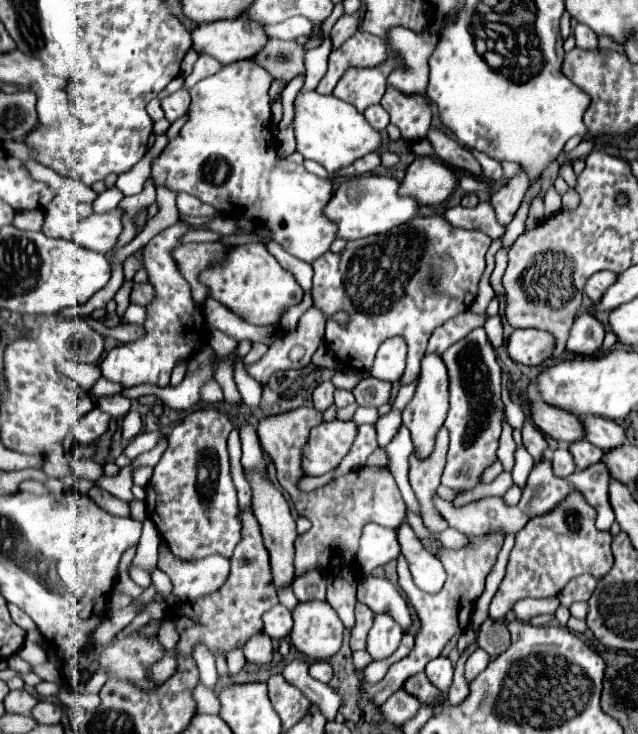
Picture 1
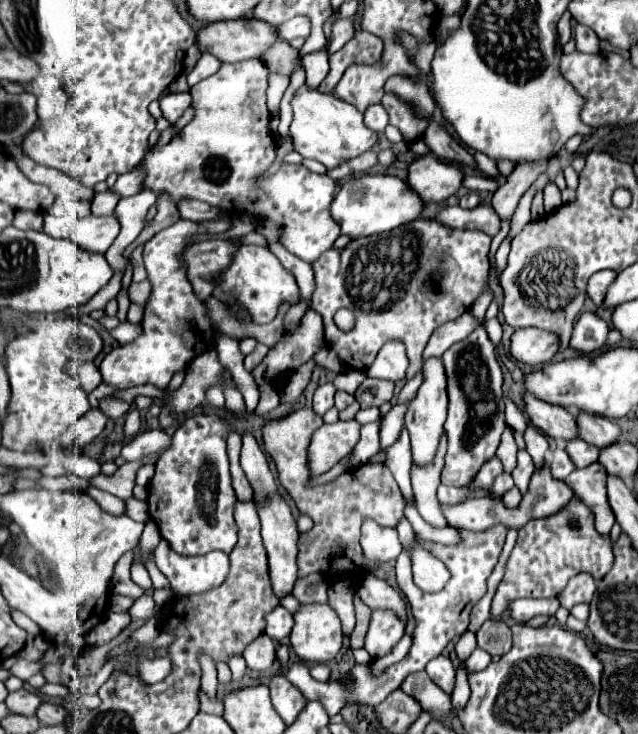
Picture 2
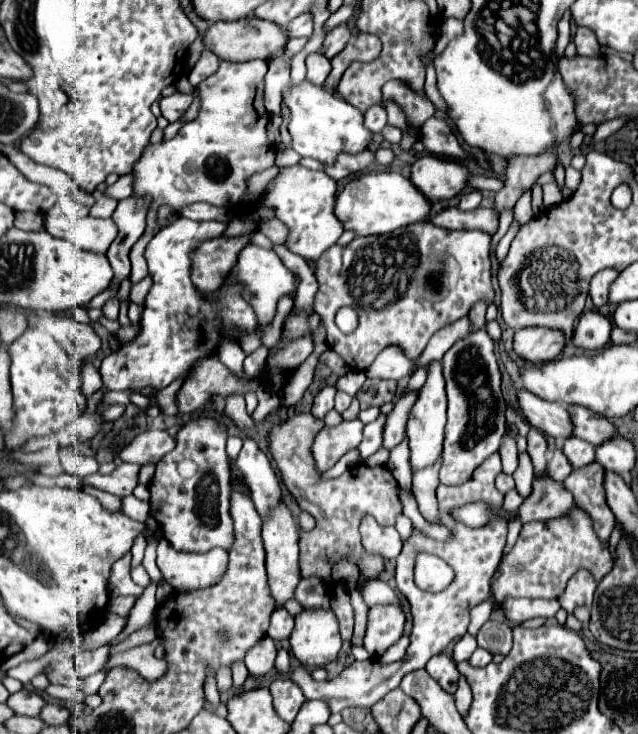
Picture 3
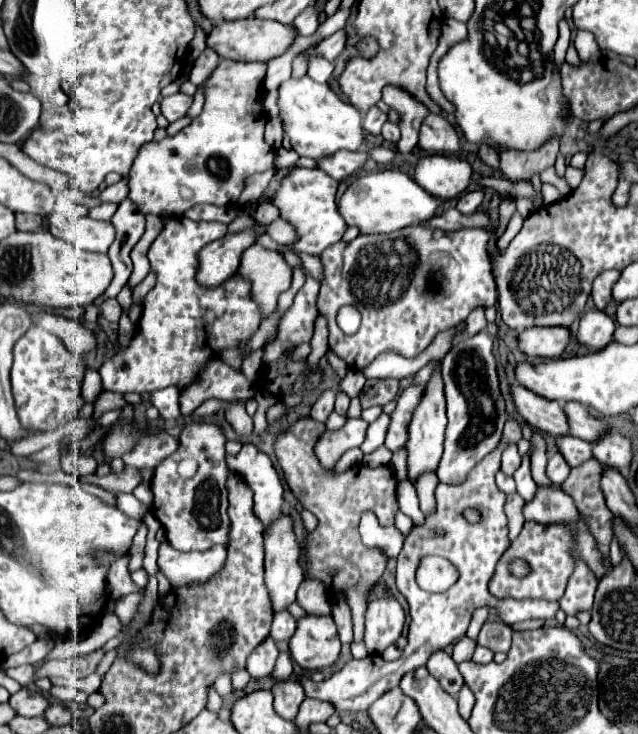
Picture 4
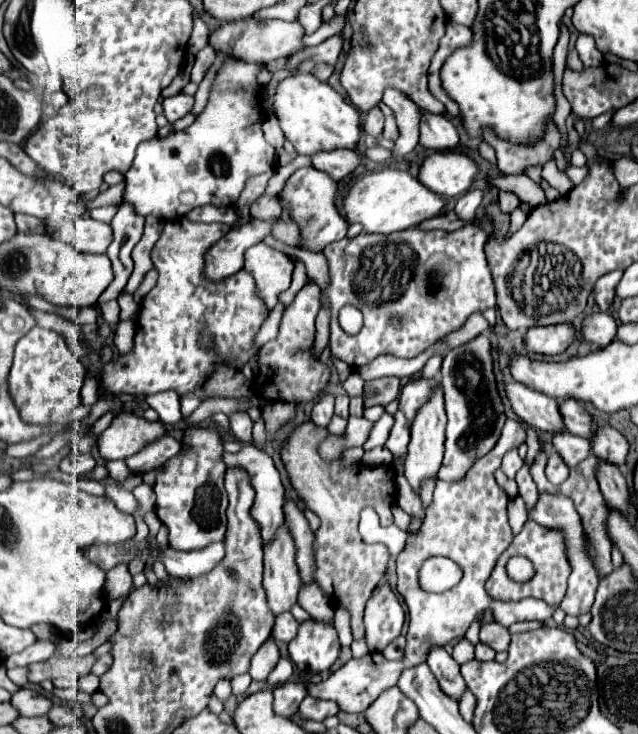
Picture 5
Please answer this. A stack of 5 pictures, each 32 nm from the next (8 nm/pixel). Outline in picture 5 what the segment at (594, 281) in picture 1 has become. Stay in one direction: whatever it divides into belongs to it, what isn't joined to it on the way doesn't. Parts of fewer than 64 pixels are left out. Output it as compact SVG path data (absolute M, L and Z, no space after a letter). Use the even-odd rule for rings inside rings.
M616 270L616 272L608 272L604 274L598 282L596 282L596 288L594 288L594 298L596 298L596 304L600 306L602 312L608 312L612 302L614 302L614 296L616 296L616 286L620 284L622 280L622 270Z

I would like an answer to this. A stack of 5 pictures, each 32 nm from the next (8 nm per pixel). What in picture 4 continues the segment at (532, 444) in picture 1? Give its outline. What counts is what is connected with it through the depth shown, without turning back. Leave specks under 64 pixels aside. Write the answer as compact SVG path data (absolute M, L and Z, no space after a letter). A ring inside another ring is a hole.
M536 432L534 438L532 438L532 442L536 446L536 450L532 454L532 478L534 478L534 482L540 488L552 488L550 480L544 474L544 468L546 468L546 444L544 444L544 438Z

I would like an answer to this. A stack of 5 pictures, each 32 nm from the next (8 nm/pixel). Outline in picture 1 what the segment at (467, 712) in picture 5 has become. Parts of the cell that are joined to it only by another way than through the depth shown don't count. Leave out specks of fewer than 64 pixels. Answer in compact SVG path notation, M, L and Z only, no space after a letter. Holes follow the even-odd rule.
M470 648L464 656L460 656L460 660L458 660L458 664L456 664L456 670L454 670L454 684L452 684L450 692L448 692L450 704L462 704L464 698L470 694L468 684L466 684L466 680L464 680L464 660L470 656L472 650L474 650L474 648Z

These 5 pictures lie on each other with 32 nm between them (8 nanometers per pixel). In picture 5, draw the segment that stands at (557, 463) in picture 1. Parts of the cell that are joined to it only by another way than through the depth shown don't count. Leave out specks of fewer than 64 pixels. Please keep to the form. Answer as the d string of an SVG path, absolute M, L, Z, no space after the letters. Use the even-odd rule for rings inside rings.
M552 454L548 458L548 464L546 464L546 478L552 482L552 484L560 484L568 478L568 466L564 464L564 460L560 460L558 454Z

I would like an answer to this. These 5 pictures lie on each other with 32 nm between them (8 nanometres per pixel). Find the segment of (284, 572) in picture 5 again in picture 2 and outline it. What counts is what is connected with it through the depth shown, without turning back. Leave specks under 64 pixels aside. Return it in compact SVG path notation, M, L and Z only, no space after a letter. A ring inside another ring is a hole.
M272 496L264 506L258 508L258 516L262 522L262 538L264 538L264 548L268 552L268 572L270 572L270 584L278 600L286 598L292 594L294 584L298 580L298 566L296 566L296 556L298 556L298 528L296 520L288 508L288 504L280 496Z

